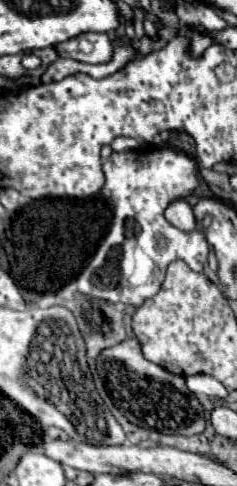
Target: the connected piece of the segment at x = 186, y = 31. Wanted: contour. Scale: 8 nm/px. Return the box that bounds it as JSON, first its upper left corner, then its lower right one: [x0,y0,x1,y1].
[177,26,217,58]

